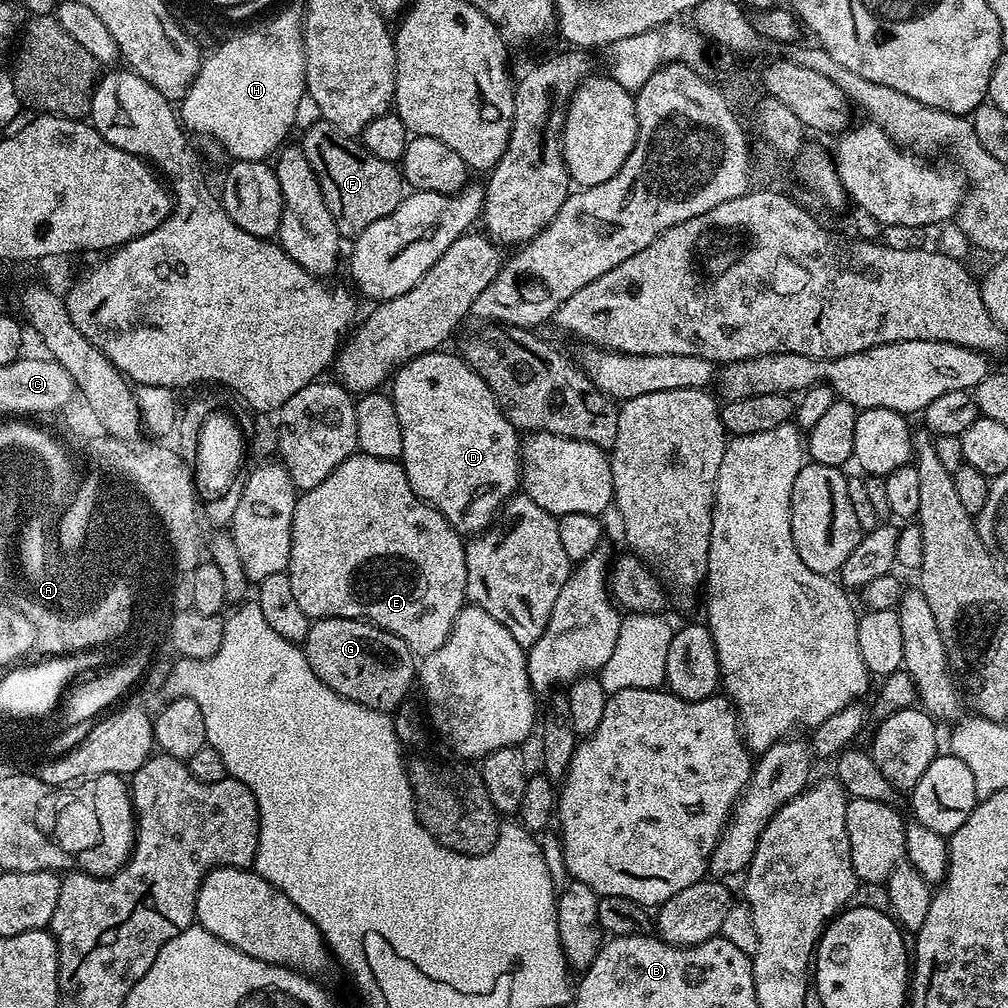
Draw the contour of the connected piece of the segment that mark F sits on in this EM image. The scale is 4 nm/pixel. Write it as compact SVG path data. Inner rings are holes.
M323 122L303 129L302 136L306 162L310 162L310 170L314 170L318 186L322 186L322 198L326 198L330 214L334 214L341 237L354 238L362 234L370 222L386 218L386 214L404 201L406 181L401 169L396 164L382 162L382 158L374 158L359 139Z

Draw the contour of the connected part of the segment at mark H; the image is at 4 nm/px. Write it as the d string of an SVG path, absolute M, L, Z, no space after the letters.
M288 8L285 12L277 14L273 20L268 20L265 24L260 24L257 28L252 28L249 32L244 32L241 36L232 36L228 41L226 39L211 49L203 57L198 74L194 78L194 82L188 88L188 93L184 99L179 101L178 115L187 131L200 136L209 136L212 140L220 143L220 148L224 152L232 155L233 161L237 160L263 160L267 161L285 143L284 140L291 132L294 132L296 115L298 114L298 102L302 102L302 98L306 95L304 83L306 82L306 58L304 57L304 22L302 19L301 9Z

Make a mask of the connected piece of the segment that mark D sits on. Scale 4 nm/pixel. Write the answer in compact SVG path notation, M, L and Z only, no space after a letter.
M448 350L427 352L418 358L407 360L405 364L401 364L396 369L391 377L390 395L394 402L394 410L398 414L398 426L402 426L402 450L404 451L402 463L406 470L406 478L410 482L414 494L418 494L420 500L430 505L431 508L437 508L446 518L446 522L450 522L450 526L454 531L461 534L479 534L495 521L504 503L517 491L518 485L521 483L522 440L518 435L517 428L505 418L504 411L498 406L490 386L486 386L486 382L482 382L482 378L463 358L459 355L451 356L450 353L444 351Z

